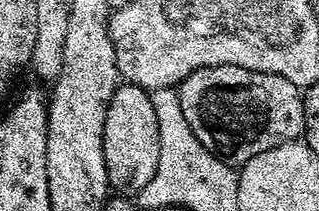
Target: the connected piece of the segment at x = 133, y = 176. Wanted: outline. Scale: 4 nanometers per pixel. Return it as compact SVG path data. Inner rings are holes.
M130 83L120 84L116 89L109 103L109 111L106 112L102 154L105 155L108 184L118 192L136 194L153 179L154 172L157 171L158 156L161 155L161 141L157 115L154 114L148 90Z

